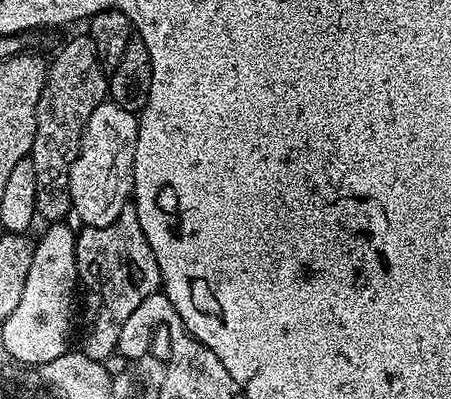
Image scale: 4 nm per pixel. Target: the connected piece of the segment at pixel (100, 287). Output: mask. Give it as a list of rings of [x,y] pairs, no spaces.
[[[129,203],[122,207],[122,215],[118,215],[118,219],[114,219],[114,223],[110,223],[110,227],[102,227],[101,229],[81,228],[76,234],[76,276],[78,278],[79,288],[84,293],[84,334],[80,337],[79,348],[84,351],[90,359],[107,362],[108,356],[113,356],[118,347],[118,335],[122,335],[122,326],[126,324],[126,319],[130,319],[130,314],[138,307],[138,303],[142,303],[142,299],[146,299],[150,294],[157,292],[161,288],[160,268],[154,259],[154,251],[150,251],[150,243],[146,243],[146,235],[142,231],[142,223],[138,223],[138,215],[136,214],[135,204]]]

